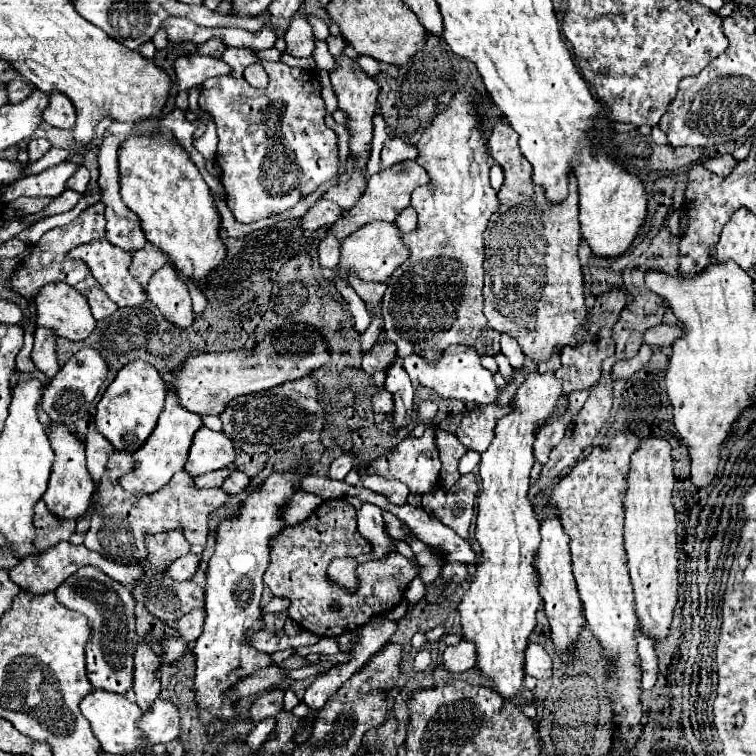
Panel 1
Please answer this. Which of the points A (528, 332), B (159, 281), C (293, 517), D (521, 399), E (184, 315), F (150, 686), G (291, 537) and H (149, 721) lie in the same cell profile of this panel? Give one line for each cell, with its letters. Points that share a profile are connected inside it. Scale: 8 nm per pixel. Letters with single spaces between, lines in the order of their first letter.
A
B E
C
D
F
G
H

